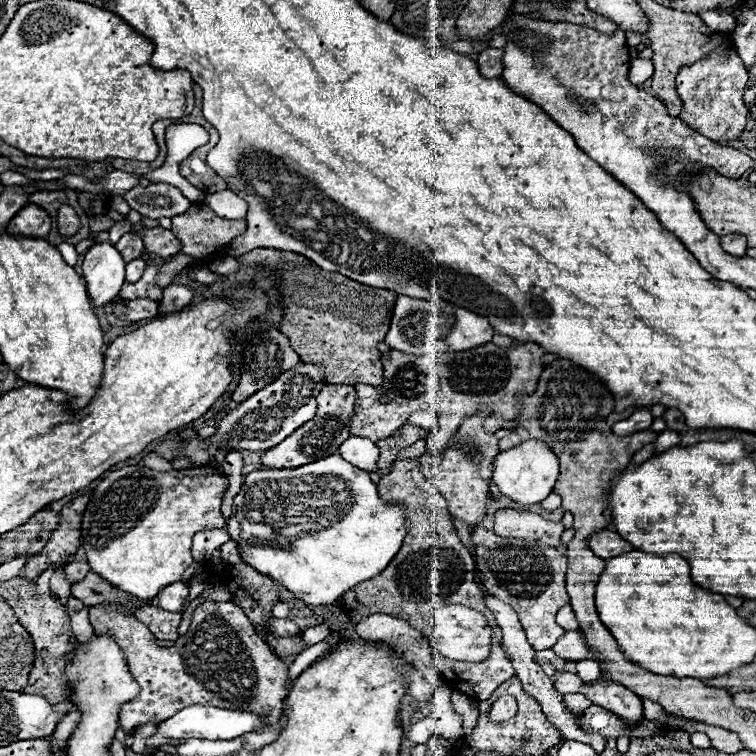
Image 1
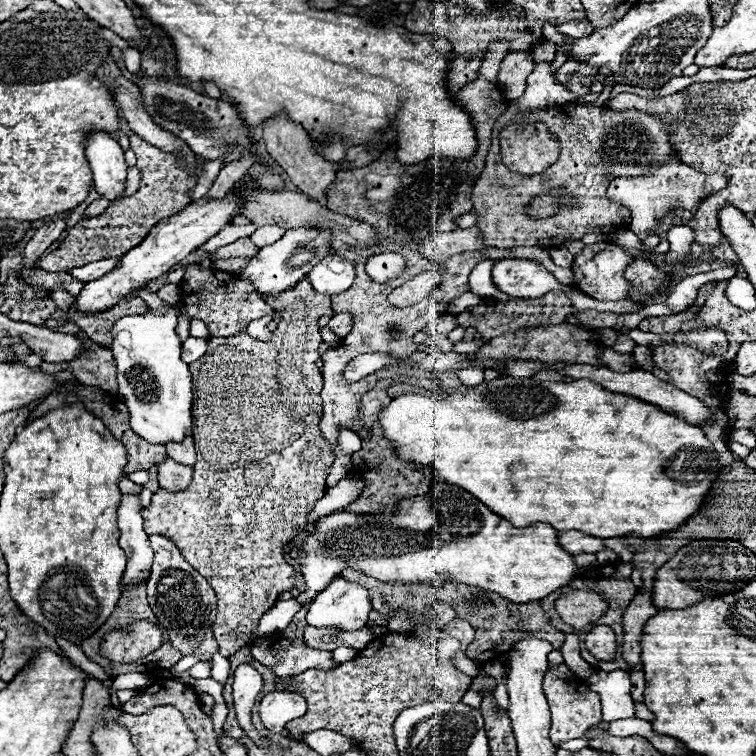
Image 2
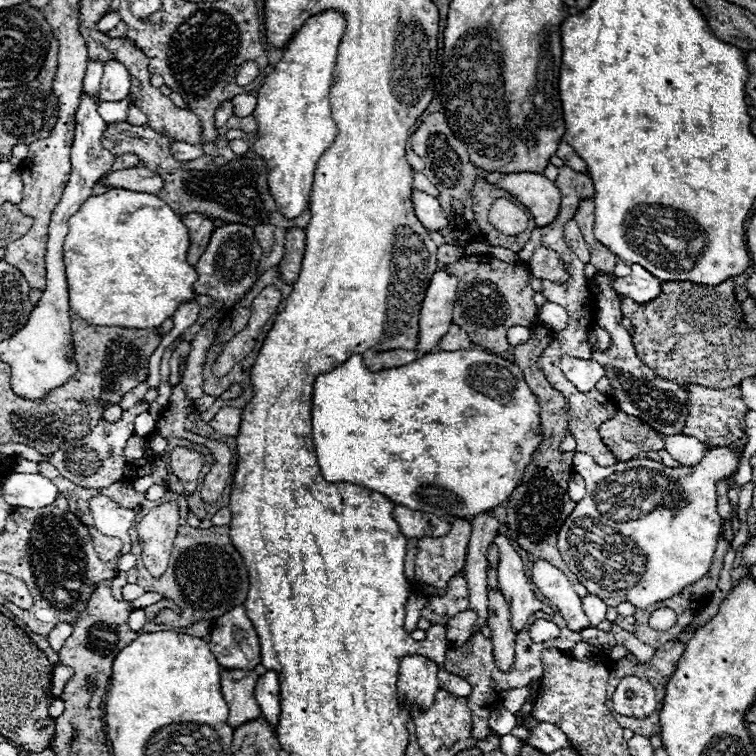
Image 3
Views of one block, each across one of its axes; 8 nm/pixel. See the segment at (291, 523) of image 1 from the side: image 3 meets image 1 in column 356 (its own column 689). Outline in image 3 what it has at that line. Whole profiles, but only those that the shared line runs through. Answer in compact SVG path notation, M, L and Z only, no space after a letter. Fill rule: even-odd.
M730 448L708 450L704 460L692 468L668 468L648 458L632 458L604 468L598 466L592 456L574 452L574 472L586 480L586 496L558 532L558 552L562 554L564 564L578 576L590 594L598 596L608 606L632 602L636 608L644 610L654 602L672 598L710 570L722 526L722 518L716 512L716 482L736 474L738 464L740 454ZM588 518L598 520L596 528L602 528L606 534L604 542L588 542L588 532L594 532L594 528L588 526Z

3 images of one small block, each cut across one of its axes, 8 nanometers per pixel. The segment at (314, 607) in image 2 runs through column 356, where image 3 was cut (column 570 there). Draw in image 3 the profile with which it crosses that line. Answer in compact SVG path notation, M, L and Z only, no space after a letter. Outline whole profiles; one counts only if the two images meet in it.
M538 560L530 570L530 578L538 588L538 592L544 598L548 598L552 606L558 608L570 630L580 632L582 628L590 626L588 616L582 612L582 602L578 594L558 568L548 564L546 560Z

